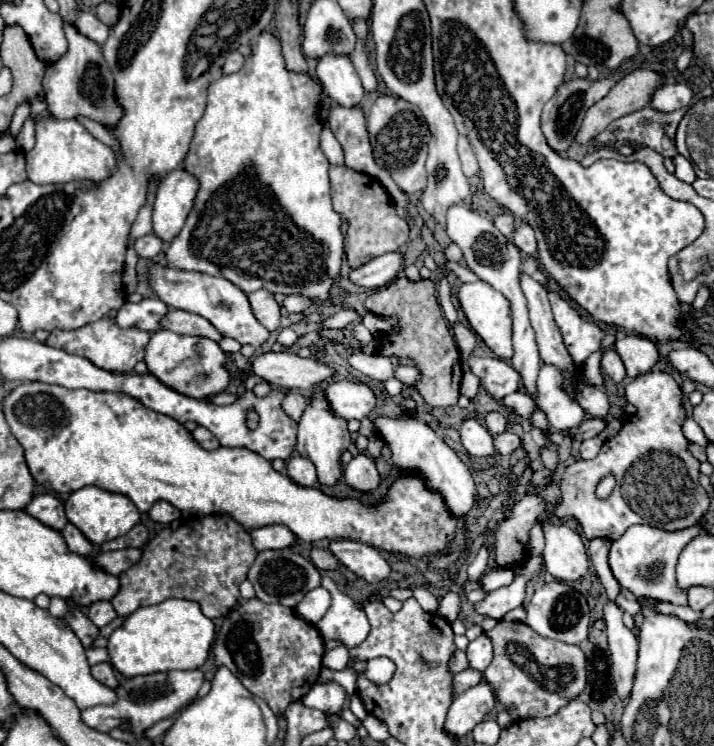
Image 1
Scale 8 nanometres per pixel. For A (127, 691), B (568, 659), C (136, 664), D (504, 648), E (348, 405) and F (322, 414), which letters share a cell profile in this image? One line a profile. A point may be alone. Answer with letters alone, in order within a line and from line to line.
A
B D
C
E
F

